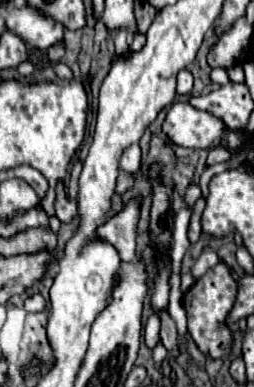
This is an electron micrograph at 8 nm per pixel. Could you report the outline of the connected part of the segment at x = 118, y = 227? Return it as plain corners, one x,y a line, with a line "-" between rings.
130,202
120,214
112,216
104,226
100,226
96,232
106,242
114,244
120,252
122,262
134,260
134,238
136,238
136,224
138,224
138,204

